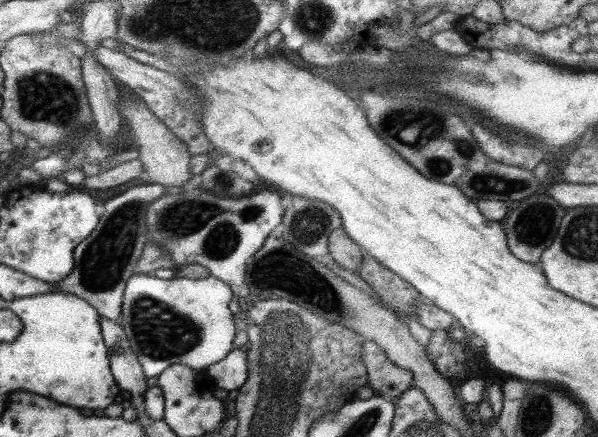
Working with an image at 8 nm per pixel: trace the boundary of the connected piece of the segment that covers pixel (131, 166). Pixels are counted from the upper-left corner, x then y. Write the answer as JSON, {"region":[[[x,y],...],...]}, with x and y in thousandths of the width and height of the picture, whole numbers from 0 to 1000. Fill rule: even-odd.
{"region":[[[231,366],[206,371],[189,384],[172,387],[167,398],[144,403],[135,430],[152,442],[167,432],[182,432],[206,423],[222,410],[242,407],[239,375]]]}

